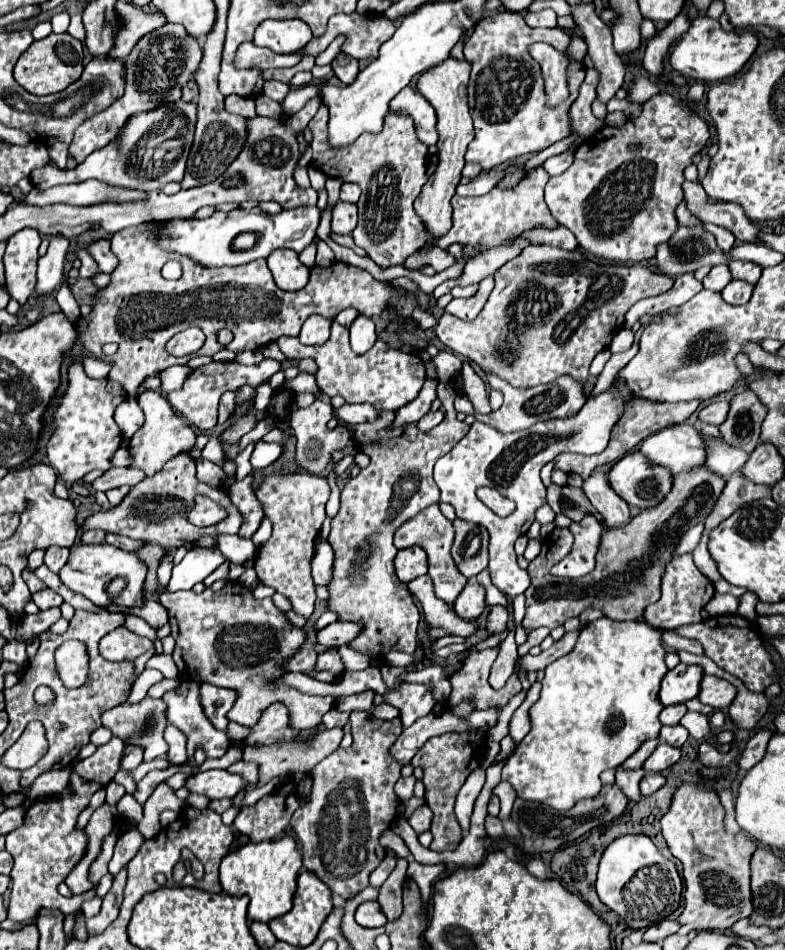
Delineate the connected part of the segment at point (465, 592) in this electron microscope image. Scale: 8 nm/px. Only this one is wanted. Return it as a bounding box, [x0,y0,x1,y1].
[454,579,486,619]

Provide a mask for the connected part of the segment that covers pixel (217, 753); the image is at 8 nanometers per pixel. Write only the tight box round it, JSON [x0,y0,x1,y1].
[164,681,230,757]

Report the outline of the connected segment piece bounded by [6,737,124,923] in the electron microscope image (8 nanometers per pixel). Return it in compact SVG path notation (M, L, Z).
M112 737L110 743L106 745L100 745L98 751L94 755L90 755L88 759L82 759L78 761L74 767L72 767L72 775L70 775L70 795L50 795L50 797L40 797L40 799L34 799L28 807L26 807L26 813L24 813L24 823L22 827L14 829L12 833L6 835L6 851L14 857L14 867L10 871L10 877L12 877L12 891L10 891L10 901L8 901L8 919L10 921L16 921L16 923L26 923L26 921L34 921L36 915L40 913L40 909L44 907L54 907L54 909L60 909L60 911L78 911L82 901L84 901L84 895L80 897L62 897L58 893L58 885L68 877L68 873L80 863L80 859L84 857L86 853L86 847L88 847L88 837L84 833L84 829L78 829L76 823L78 823L78 815L90 805L90 797L98 791L98 789L104 789L116 775L116 771L120 769L120 757L122 757L122 751L124 751L124 741L118 739L118 737Z

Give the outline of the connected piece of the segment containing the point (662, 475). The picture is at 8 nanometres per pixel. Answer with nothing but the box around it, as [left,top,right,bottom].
[608,451,672,509]

